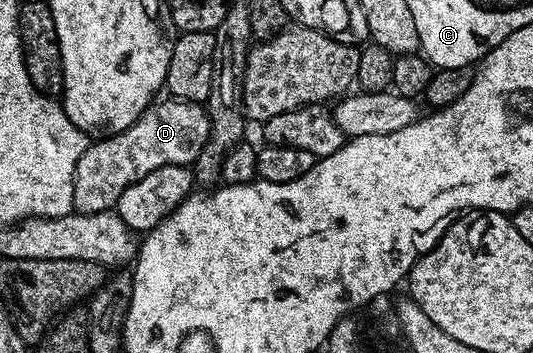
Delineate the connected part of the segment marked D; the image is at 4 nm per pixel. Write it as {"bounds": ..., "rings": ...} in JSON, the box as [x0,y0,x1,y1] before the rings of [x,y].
{"bounds":[74,97,210,214],"rings":[[[167,97],[166,102],[155,100],[124,132],[94,140],[87,145],[84,156],[76,164],[74,173],[74,210],[83,214],[98,214],[101,210],[114,210],[124,188],[136,180],[144,180],[148,172],[165,166],[189,167],[200,156],[204,144],[210,140],[210,118],[206,115],[205,105],[196,102],[182,102],[178,98]]]}

